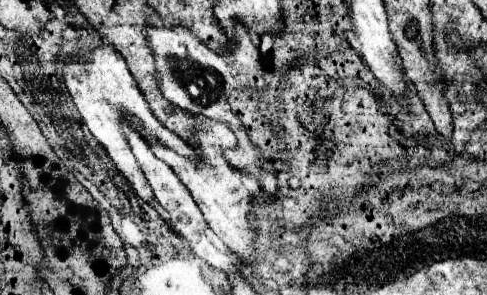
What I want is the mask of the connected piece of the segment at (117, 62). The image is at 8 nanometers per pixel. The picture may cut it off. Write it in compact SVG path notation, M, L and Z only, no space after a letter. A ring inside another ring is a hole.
M108 44L100 46L98 50L94 52L86 52L86 54L78 54L78 62L74 58L68 60L68 64L64 66L64 82L74 98L74 104L78 106L86 126L90 128L90 132L94 134L94 138L106 148L108 156L114 160L116 168L120 170L120 174L124 178L128 178L130 186L136 190L136 194L148 202L148 204L154 204L154 192L148 184L148 180L144 178L144 172L140 168L140 164L136 162L132 150L130 150L130 144L122 132L122 122L126 120L126 116L134 116L140 120L142 124L142 130L140 128L134 128L142 138L144 142L148 140L158 140L162 146L178 152L180 156L188 158L190 162L196 160L196 154L192 150L192 146L188 146L182 138L178 138L178 134L174 134L172 130L168 130L162 122L158 122L158 118L152 114L146 98L140 94L138 86L136 86L136 80L132 78L124 58L118 56L118 52L114 52Z

